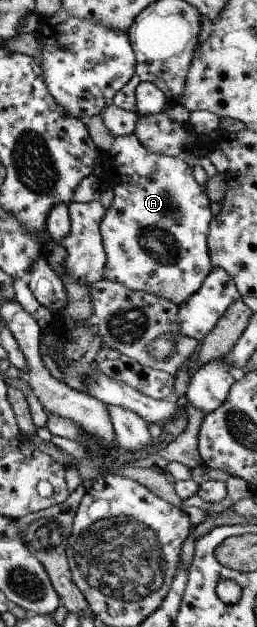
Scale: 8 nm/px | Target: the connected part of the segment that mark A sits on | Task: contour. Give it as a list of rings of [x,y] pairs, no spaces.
[[[133,133],[114,137],[107,157],[114,176],[117,176],[117,184],[112,188],[110,207],[98,226],[106,258],[102,278],[132,291],[163,297],[179,306],[199,290],[213,267],[206,247],[207,229],[212,220],[208,207],[210,200],[194,179],[192,168],[181,158],[149,152]]]

